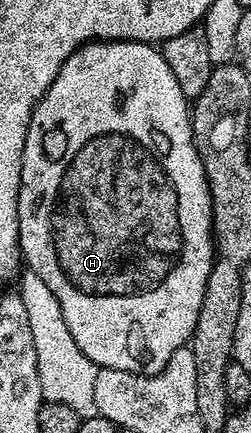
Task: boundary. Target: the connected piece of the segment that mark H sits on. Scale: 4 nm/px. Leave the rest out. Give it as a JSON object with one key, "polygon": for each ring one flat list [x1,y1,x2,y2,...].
{"polygon":[[90,41,74,50,70,59,62,63,54,83,50,83,46,95,42,95,34,107,30,127,26,131,26,147,22,151,20,172,18,223,23,262,53,292,74,342,96,366,149,377,162,372,170,363,174,351,185,348,191,342,214,260,212,196,192,134,189,98,182,95,178,79,174,79,163,52,156,45,147,45,141,41]]}

